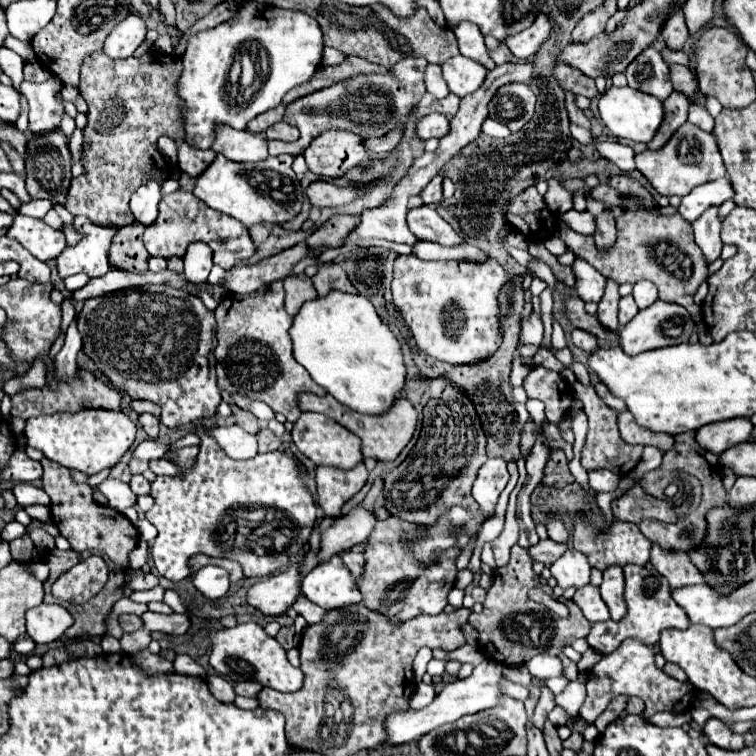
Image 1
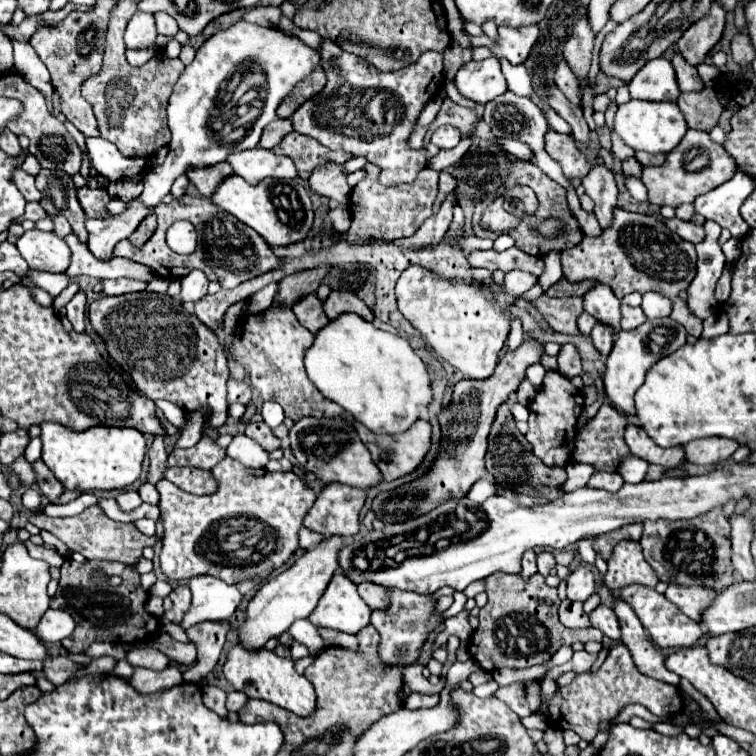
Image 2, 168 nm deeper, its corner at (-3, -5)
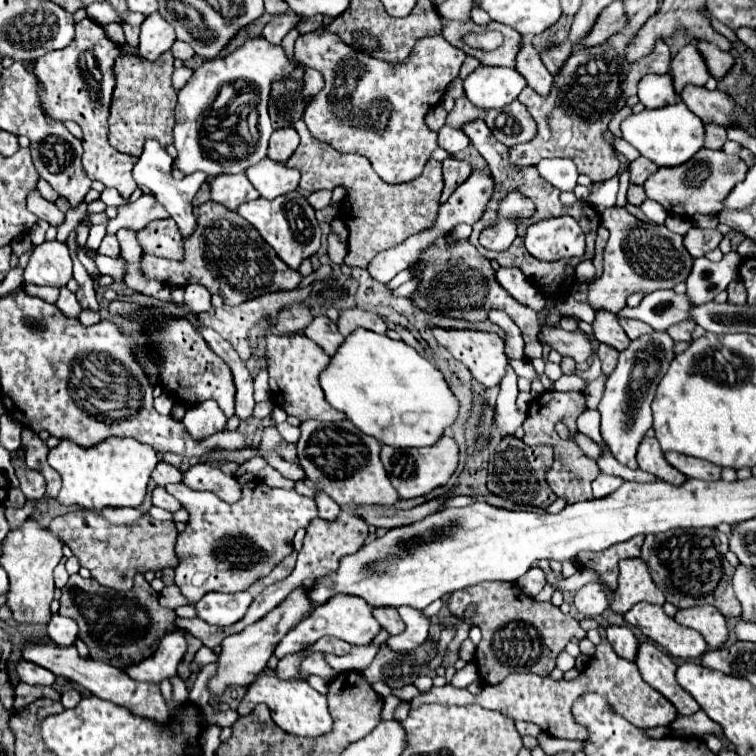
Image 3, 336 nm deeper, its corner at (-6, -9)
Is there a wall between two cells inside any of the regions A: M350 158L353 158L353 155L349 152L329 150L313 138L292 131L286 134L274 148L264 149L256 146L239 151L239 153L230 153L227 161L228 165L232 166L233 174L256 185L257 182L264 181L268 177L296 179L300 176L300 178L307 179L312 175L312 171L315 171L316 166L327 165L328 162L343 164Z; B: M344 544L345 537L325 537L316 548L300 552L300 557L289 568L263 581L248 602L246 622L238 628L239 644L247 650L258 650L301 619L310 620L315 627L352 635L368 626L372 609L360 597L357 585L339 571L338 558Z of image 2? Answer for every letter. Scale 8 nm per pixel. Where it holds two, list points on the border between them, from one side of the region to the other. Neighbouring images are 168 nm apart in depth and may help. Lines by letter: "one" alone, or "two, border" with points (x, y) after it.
A: two, border (271, 149), (278, 154), (287, 156), (293, 162), (299, 175)
B: two, border (338, 571), (330, 578), (316, 605), (308, 614), (307, 619)

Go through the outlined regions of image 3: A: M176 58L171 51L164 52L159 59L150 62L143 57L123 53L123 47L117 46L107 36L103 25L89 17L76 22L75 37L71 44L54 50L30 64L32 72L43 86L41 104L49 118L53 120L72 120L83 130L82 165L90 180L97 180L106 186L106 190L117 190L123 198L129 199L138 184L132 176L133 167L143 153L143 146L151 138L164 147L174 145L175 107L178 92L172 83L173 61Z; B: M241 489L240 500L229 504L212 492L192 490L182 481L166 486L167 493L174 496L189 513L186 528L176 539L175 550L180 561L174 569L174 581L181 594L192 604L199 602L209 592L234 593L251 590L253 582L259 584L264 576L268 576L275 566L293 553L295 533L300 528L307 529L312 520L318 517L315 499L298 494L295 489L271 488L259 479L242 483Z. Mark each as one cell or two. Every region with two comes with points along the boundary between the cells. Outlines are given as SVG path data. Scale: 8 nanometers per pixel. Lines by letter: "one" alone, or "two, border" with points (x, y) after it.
A: two, border (122, 52), (113, 66), (115, 85), (109, 106), (107, 136), (117, 149), (137, 157)
B: one

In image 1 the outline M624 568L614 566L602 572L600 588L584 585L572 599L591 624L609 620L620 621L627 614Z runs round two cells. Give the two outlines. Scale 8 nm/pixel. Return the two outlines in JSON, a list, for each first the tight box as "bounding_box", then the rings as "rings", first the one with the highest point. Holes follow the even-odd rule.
[{"bounding_box":[600,566,628,621],"rings":[[[614,566],[602,572],[600,595],[609,608],[610,618],[613,621],[620,621],[627,614],[628,608],[624,593],[624,568]]]},{"bounding_box":[572,584,609,624],"rings":[[[590,584],[584,585],[576,590],[572,600],[591,624],[609,620],[609,608],[600,595],[600,588]]]}]

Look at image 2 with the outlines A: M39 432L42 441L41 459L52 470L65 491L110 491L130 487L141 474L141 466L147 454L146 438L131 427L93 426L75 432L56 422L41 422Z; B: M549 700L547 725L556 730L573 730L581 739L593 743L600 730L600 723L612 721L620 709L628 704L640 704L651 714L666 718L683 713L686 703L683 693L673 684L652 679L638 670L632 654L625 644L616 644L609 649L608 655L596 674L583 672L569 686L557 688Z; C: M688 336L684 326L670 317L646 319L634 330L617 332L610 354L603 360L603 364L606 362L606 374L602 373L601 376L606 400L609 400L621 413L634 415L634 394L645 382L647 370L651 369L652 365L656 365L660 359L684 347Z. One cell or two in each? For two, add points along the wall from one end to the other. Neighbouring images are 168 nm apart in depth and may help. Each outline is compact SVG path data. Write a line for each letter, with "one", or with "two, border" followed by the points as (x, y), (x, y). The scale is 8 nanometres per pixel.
A: one
B: one
C: one

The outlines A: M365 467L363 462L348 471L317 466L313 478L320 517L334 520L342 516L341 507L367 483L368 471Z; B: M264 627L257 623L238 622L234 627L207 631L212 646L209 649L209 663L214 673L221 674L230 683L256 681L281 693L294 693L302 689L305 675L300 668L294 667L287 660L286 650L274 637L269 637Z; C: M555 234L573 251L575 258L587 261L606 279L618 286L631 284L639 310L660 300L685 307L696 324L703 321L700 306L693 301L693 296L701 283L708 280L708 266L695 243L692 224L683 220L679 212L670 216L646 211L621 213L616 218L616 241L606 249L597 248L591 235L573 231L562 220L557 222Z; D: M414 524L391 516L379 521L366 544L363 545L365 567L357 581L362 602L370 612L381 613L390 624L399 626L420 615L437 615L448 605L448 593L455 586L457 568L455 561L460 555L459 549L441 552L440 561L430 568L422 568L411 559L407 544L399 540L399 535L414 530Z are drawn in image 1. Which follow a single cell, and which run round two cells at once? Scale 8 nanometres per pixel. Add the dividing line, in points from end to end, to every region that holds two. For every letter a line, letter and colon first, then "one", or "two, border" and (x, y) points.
A: one
B: one
C: two, border (632, 286), (639, 280), (646, 279), (656, 286), (659, 299)
D: one

